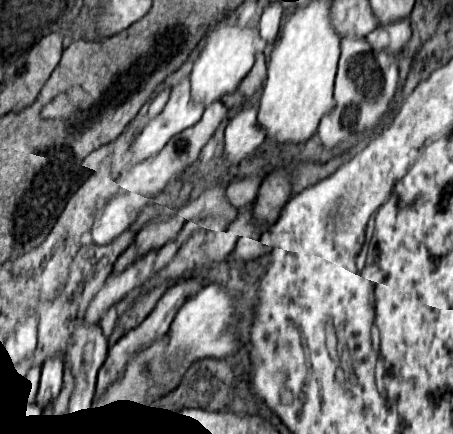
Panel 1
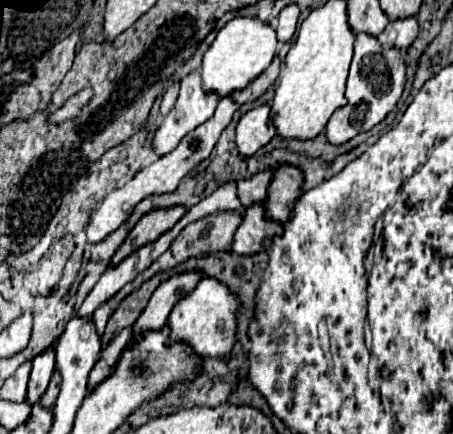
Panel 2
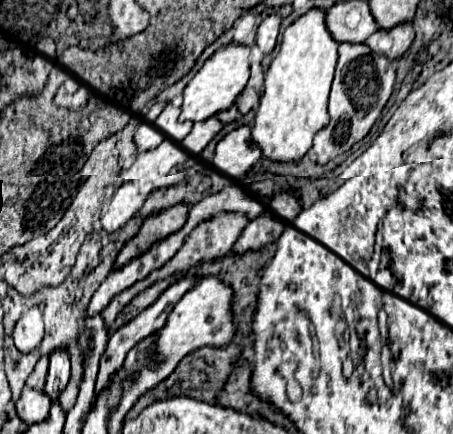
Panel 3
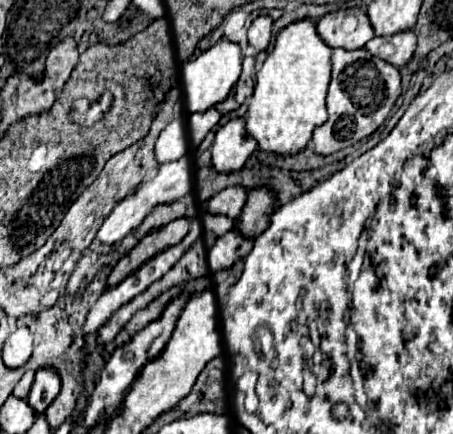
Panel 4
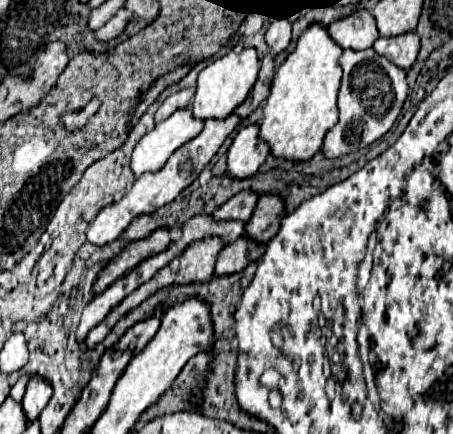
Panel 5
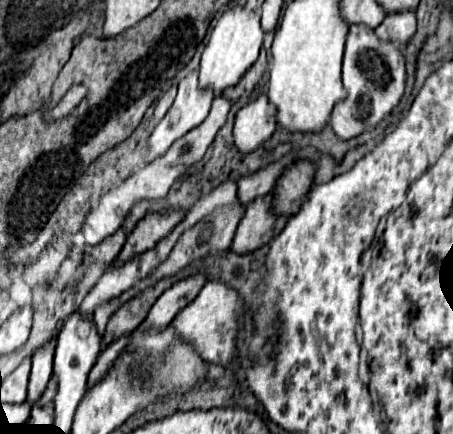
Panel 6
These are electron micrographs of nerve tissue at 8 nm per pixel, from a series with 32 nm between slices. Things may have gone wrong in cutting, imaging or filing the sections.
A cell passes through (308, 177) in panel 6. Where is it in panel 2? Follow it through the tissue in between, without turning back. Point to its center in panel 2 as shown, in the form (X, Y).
(283, 193)

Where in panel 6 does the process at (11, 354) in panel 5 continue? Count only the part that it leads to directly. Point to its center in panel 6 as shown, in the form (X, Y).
(14, 334)

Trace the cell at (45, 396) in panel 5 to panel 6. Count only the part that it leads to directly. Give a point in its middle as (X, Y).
(43, 358)

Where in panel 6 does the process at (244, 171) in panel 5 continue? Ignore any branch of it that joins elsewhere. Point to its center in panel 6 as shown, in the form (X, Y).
(255, 122)

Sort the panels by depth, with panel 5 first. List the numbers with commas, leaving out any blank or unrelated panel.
5, 4, 3, 1, 2, 6

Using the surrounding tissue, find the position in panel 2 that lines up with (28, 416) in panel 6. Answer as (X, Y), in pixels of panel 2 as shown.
(29, 412)

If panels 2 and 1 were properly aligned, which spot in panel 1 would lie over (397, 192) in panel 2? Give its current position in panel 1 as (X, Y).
(389, 192)

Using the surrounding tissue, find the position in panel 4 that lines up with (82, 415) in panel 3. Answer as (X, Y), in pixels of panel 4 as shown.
(76, 426)

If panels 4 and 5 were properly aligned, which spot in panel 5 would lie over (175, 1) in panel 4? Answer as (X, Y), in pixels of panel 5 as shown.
(191, 2)

